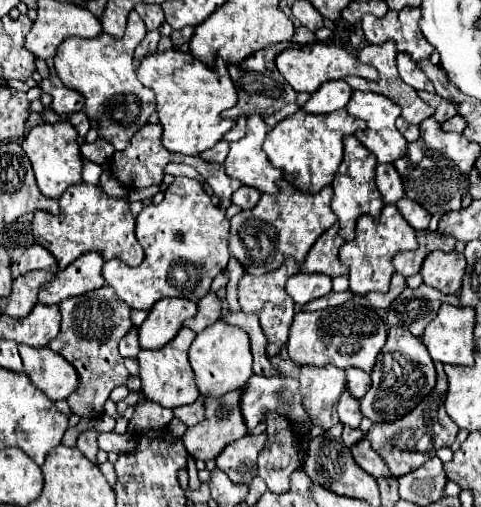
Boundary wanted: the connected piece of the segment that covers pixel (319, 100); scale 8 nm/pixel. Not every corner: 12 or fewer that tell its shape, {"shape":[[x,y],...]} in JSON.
{"shape":[[343,81],[321,85],[303,107],[307,113],[343,109],[353,89]]}

